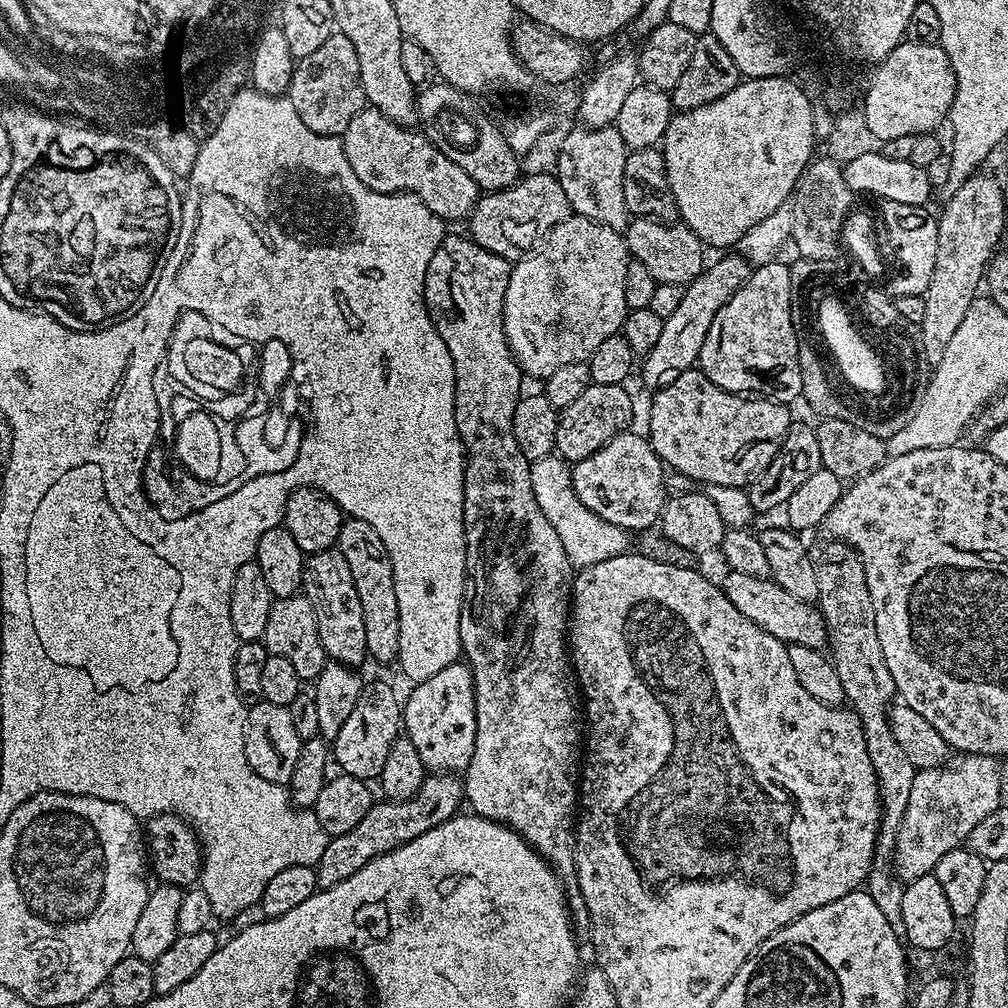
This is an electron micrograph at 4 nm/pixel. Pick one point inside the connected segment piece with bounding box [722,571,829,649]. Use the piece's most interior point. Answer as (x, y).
(767, 604)

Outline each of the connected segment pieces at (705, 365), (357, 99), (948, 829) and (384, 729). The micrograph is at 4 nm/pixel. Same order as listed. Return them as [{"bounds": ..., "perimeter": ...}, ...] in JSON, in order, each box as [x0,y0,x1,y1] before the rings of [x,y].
[{"bounds":[699,262,802,405],"perimeter":[[[773,262],[759,265],[744,281],[744,285],[737,290],[718,310],[718,318],[710,326],[710,334],[706,334],[706,342],[702,342],[699,371],[727,392],[737,394],[763,394],[777,404],[791,405],[792,400],[801,399],[802,374],[798,366],[798,338],[795,337],[794,326],[791,325],[790,306],[790,270],[788,264]]]},{"bounds":[290,34,366,138],"perimeter":[[[333,34],[317,52],[299,57],[292,70],[290,99],[310,130],[325,138],[343,137],[354,114],[366,106],[362,70],[358,66],[358,50],[354,50],[354,42],[343,34]]]},{"bounds":[894,754,1001,882],"perimeter":[[[967,754],[959,757],[956,768],[953,766],[941,766],[939,768],[921,768],[914,778],[914,786],[910,786],[910,803],[906,806],[905,816],[902,818],[901,828],[897,834],[896,851],[894,855],[894,876],[897,881],[907,882],[914,878],[922,878],[923,876],[935,873],[938,862],[942,862],[945,854],[950,854],[950,850],[961,847],[967,841],[970,830],[974,830],[974,826],[978,826],[978,822],[982,822],[982,818],[986,818],[986,814],[990,814],[995,808],[1001,807],[1000,800],[1000,768],[997,757],[994,756],[970,756]]]},{"bounds":[330,680,402,782],"perimeter":[[[376,680],[373,684],[365,683],[358,698],[357,705],[350,713],[350,718],[338,731],[338,736],[331,745],[330,752],[339,771],[352,775],[365,782],[375,781],[382,774],[382,766],[386,766],[386,758],[390,754],[390,746],[394,746],[397,736],[402,732],[402,700],[384,680]]]}]

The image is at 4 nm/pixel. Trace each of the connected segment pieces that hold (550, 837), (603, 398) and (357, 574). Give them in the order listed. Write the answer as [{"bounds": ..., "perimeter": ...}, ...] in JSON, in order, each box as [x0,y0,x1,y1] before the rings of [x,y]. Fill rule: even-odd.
[{"bounds":[424,235,592,934],"perimeter":[[[445,235],[444,241],[436,245],[434,258],[430,258],[430,266],[424,283],[424,304],[432,315],[434,326],[446,342],[446,350],[450,350],[450,358],[454,362],[454,378],[456,393],[454,394],[454,422],[458,426],[460,441],[464,444],[466,459],[464,461],[464,537],[468,547],[468,576],[470,577],[470,606],[465,606],[460,615],[460,646],[463,659],[472,669],[474,678],[474,694],[476,695],[476,737],[474,738],[474,754],[462,776],[466,804],[475,815],[485,816],[507,828],[513,828],[533,850],[547,860],[560,883],[564,885],[564,895],[568,902],[568,910],[572,918],[573,929],[580,934],[591,933],[592,923],[586,910],[586,902],[580,893],[576,877],[576,822],[578,819],[578,769],[582,764],[582,708],[578,703],[578,688],[574,683],[574,669],[570,659],[570,601],[572,598],[572,582],[574,569],[568,561],[566,550],[562,546],[562,538],[554,531],[554,526],[542,514],[542,506],[538,506],[538,498],[534,498],[532,485],[532,466],[518,450],[518,442],[514,438],[512,419],[516,403],[519,402],[522,389],[520,380],[522,373],[515,356],[512,355],[508,339],[504,333],[504,299],[506,286],[512,273],[509,261],[498,254],[487,252],[478,246],[471,238],[464,240],[460,236]]]},{"bounds":[555,384,632,462],"perimeter":[[[594,384],[583,392],[571,406],[559,409],[555,451],[565,461],[575,462],[590,458],[606,442],[625,431],[632,420],[632,396],[624,384]]]},{"bounds":[335,519,400,664],"perimeter":[[[345,519],[340,525],[340,533],[336,539],[335,547],[340,549],[340,552],[346,558],[346,563],[350,566],[350,574],[354,577],[354,590],[358,590],[358,599],[362,601],[362,619],[366,621],[366,646],[368,647],[369,657],[374,661],[377,660],[380,664],[388,664],[397,659],[400,655],[398,650],[398,594],[394,594],[394,570],[390,562],[390,554],[386,554],[386,545],[382,543],[382,538],[378,538],[378,534],[374,531],[367,522],[361,520]]]}]

